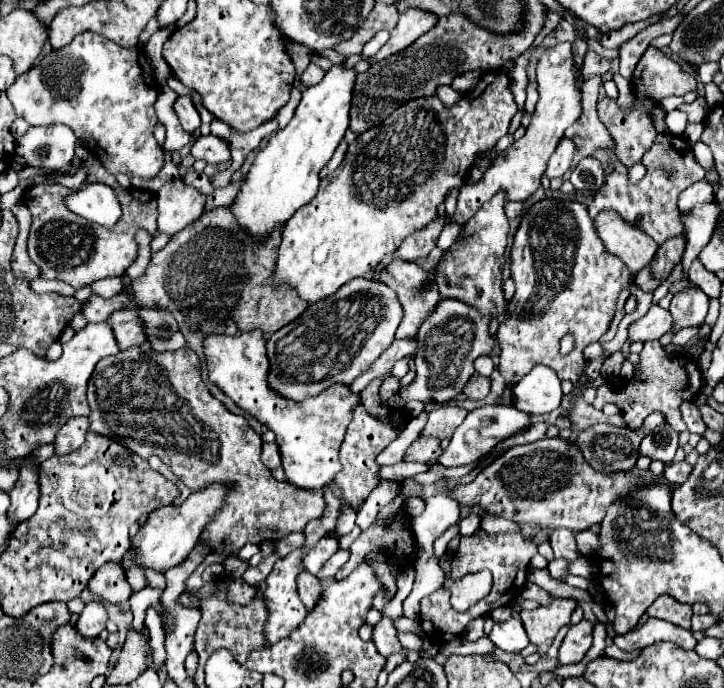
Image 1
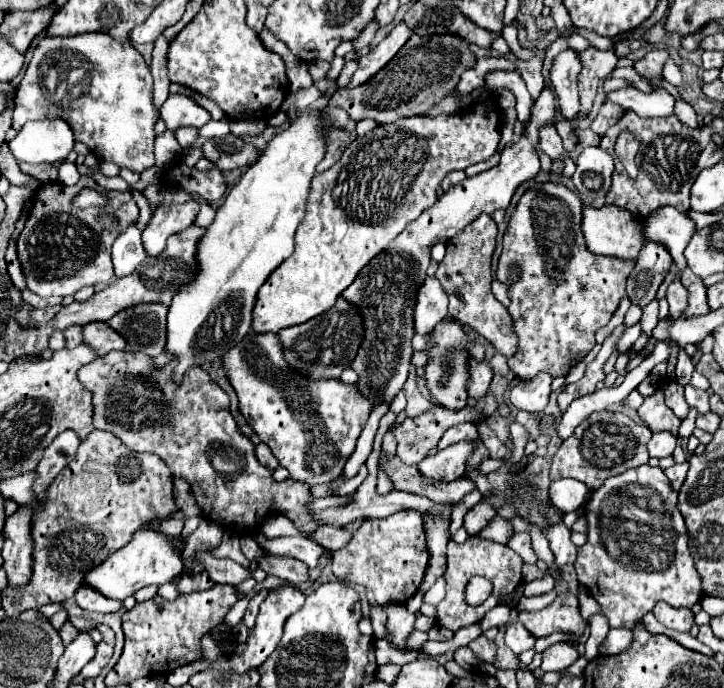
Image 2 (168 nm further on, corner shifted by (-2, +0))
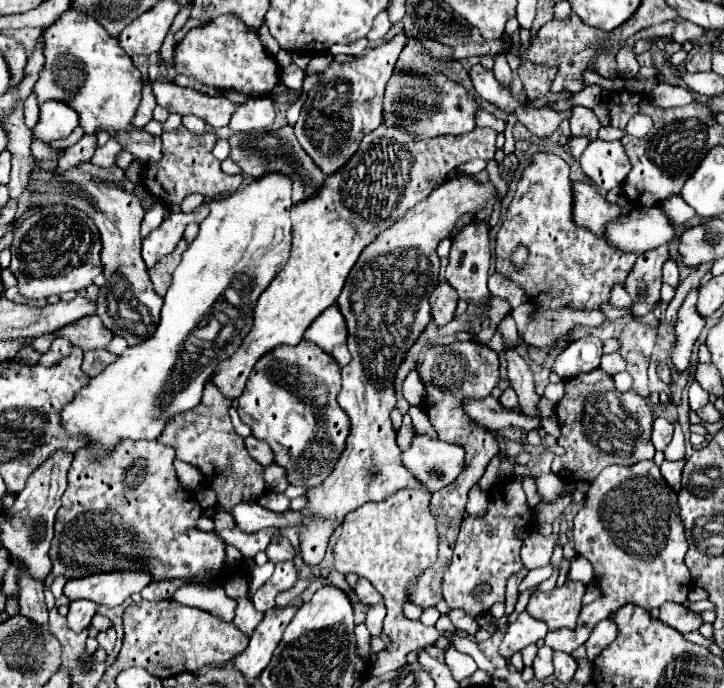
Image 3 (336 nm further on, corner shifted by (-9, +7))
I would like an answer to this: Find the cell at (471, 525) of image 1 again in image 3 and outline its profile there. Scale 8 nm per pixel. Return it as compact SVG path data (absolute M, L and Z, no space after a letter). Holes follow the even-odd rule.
M473 486L469 490L469 500L467 500L467 514L469 516L483 516L485 510L489 508L489 494L483 492L479 486Z

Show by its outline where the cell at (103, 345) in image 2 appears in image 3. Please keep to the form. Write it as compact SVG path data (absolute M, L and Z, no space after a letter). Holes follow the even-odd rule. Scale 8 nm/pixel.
M85 316L65 328L61 328L59 332L55 332L57 336L69 338L73 346L81 348L81 350L97 350L97 348L107 348L107 344L113 340L113 332L109 332L103 322L99 320L99 316Z

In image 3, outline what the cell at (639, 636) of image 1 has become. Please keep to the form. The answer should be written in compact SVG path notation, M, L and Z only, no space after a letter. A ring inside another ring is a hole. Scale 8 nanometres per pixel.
M611 618L601 620L595 626L595 630L591 632L589 640L585 642L585 646L587 646L587 658L593 662L595 656L599 656L615 638L617 638L617 624L613 624Z

